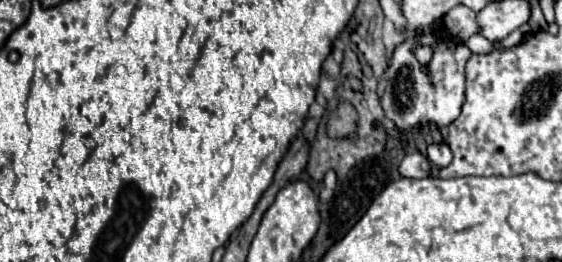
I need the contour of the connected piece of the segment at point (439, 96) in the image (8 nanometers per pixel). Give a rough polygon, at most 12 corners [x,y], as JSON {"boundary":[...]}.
{"boundary":[[442,36],[430,76],[406,40],[390,56],[384,114],[446,126],[464,104],[470,50]]}

